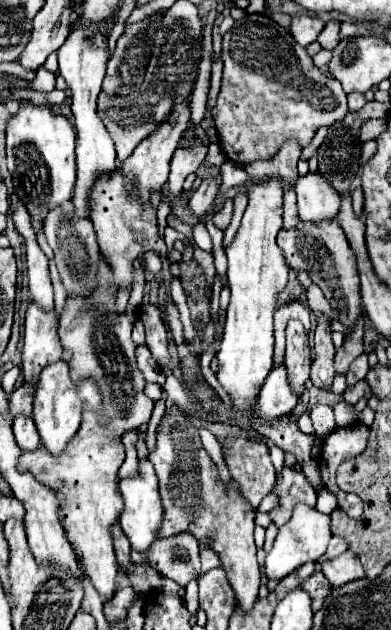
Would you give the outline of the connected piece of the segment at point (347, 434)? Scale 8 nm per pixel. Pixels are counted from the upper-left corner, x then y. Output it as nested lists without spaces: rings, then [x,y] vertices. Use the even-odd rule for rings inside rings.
[[[352,425],[352,427],[338,427],[332,431],[322,445],[318,465],[322,473],[324,487],[334,493],[336,487],[336,467],[344,459],[358,457],[368,443],[368,427],[366,425]]]

